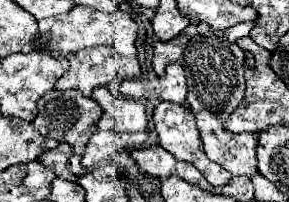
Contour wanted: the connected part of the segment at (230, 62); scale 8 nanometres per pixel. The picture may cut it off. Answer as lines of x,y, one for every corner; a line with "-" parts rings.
208,31
188,41
182,57
182,67
188,79
188,105
196,117
196,127
204,143
204,153
210,161
218,163
232,175
252,177
256,169
256,145
258,135
242,133
230,135
222,131
222,123
238,107
244,95
244,53
236,43
228,43
224,31

